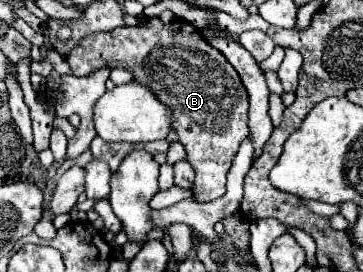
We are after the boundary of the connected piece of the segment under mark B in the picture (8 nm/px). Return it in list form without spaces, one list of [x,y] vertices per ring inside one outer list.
[[[143,19],[135,27],[117,27],[109,33],[91,33],[83,37],[69,53],[67,63],[75,77],[87,77],[103,67],[109,69],[119,67],[129,71],[133,75],[133,81],[149,87],[149,91],[153,91],[157,99],[163,105],[169,105],[169,109],[173,111],[171,127],[177,133],[179,143],[187,151],[187,161],[195,169],[195,183],[193,183],[195,199],[213,201],[225,193],[225,179],[231,161],[241,141],[249,135],[249,127],[247,127],[249,93],[235,67],[225,59],[225,55],[221,55],[221,51],[217,51],[203,39],[201,31],[197,31],[191,23],[181,19],[175,19],[169,25],[161,23],[159,19]]]

